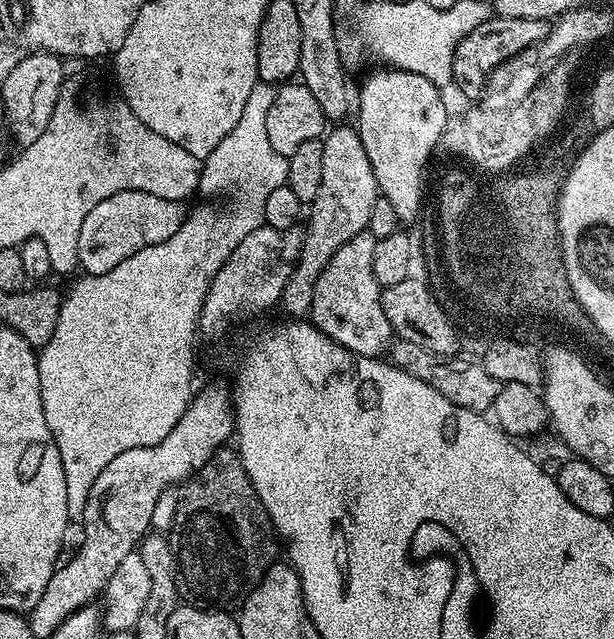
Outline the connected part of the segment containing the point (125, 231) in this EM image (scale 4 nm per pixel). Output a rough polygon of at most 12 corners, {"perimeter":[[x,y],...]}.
{"perimeter":[[136,188],[97,202],[77,238],[86,275],[173,238],[180,201]]}

